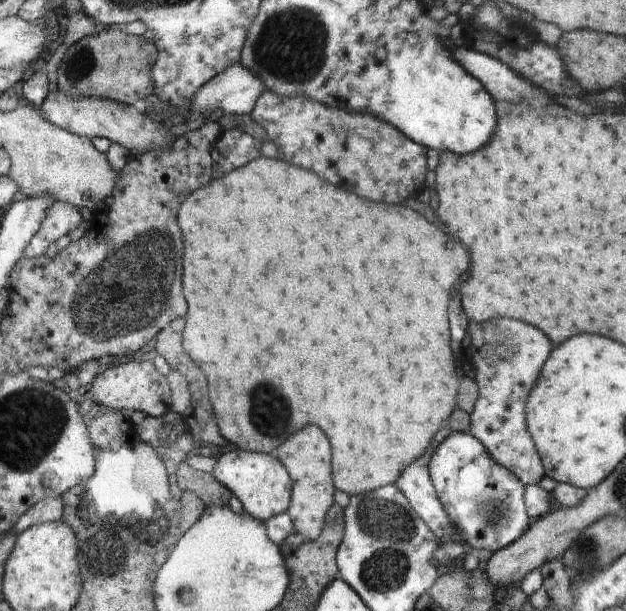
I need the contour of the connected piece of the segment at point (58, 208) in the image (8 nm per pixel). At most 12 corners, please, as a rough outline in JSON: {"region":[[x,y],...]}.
{"region":[[54,201],[25,258],[46,249],[82,223],[76,206]]}

